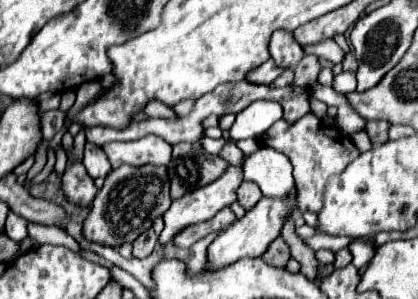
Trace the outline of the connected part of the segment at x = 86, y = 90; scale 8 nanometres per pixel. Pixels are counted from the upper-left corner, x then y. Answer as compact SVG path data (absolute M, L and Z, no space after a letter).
M90 80L79 86L76 90L75 104L67 112L65 122L68 123L78 115L95 98L101 88L100 80Z

